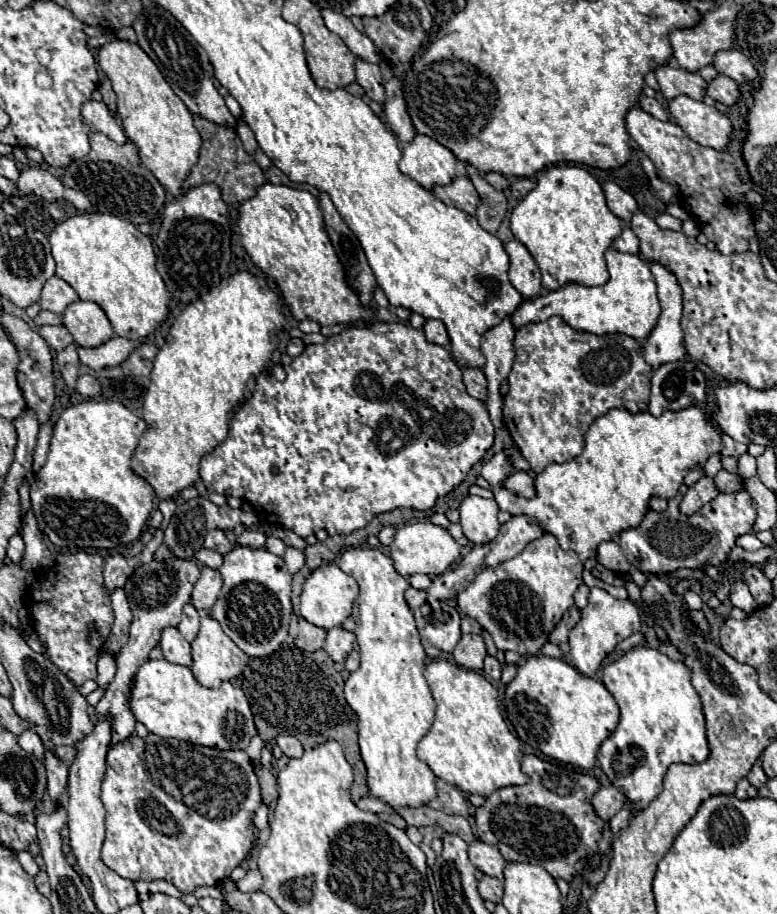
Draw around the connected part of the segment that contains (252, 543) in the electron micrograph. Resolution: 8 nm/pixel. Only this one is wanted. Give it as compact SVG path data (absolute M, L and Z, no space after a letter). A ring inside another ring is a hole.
M244 530L236 542L240 546L248 546L248 548L264 548L266 544L266 534L262 530Z

